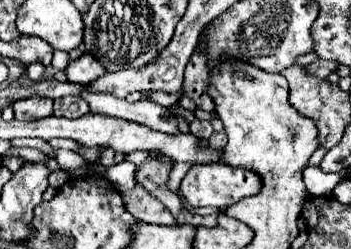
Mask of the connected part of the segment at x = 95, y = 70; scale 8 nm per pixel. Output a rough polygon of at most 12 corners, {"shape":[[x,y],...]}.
{"shape":[[90,53],[66,67],[68,81],[90,83],[106,69]]}

